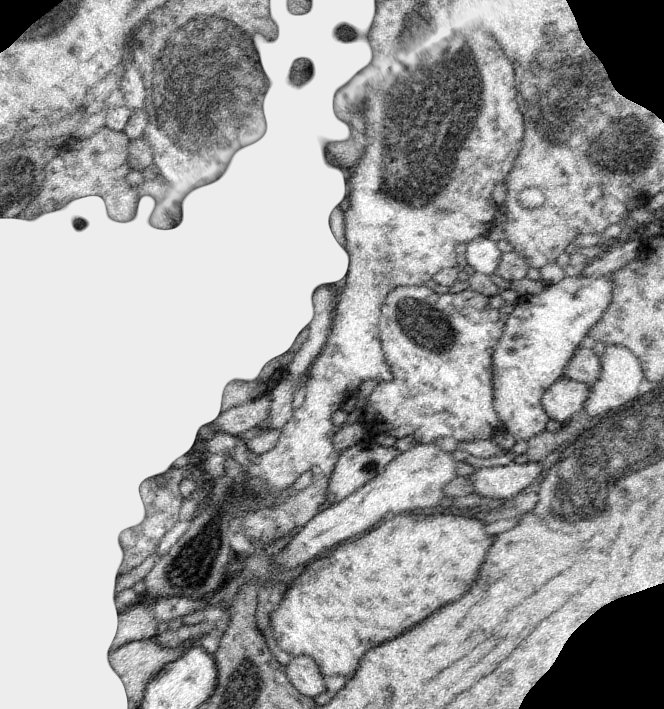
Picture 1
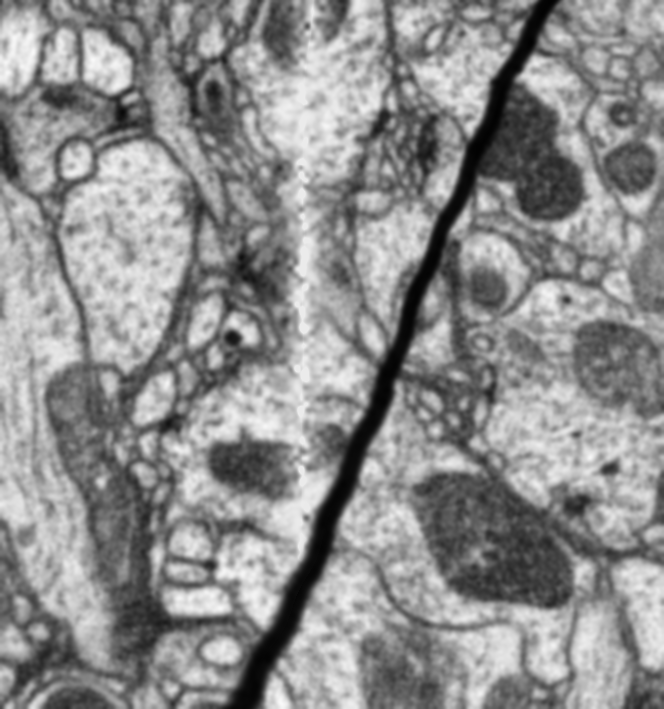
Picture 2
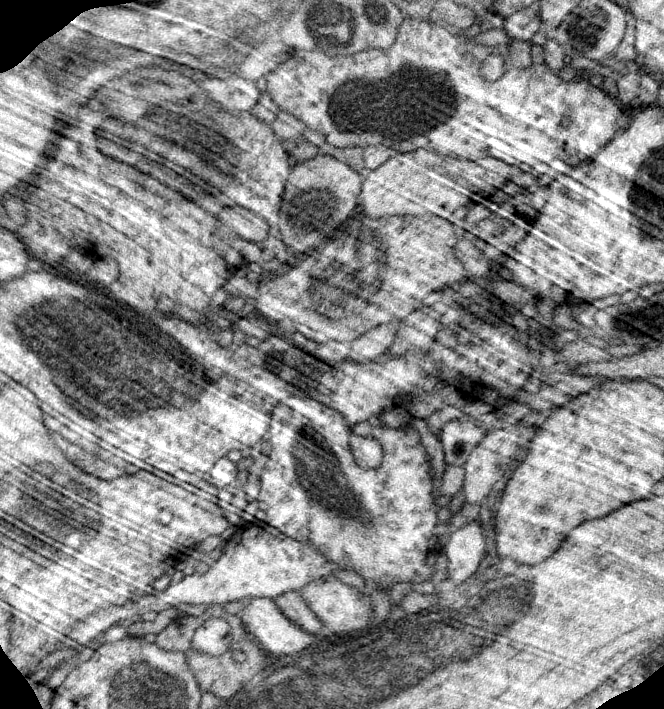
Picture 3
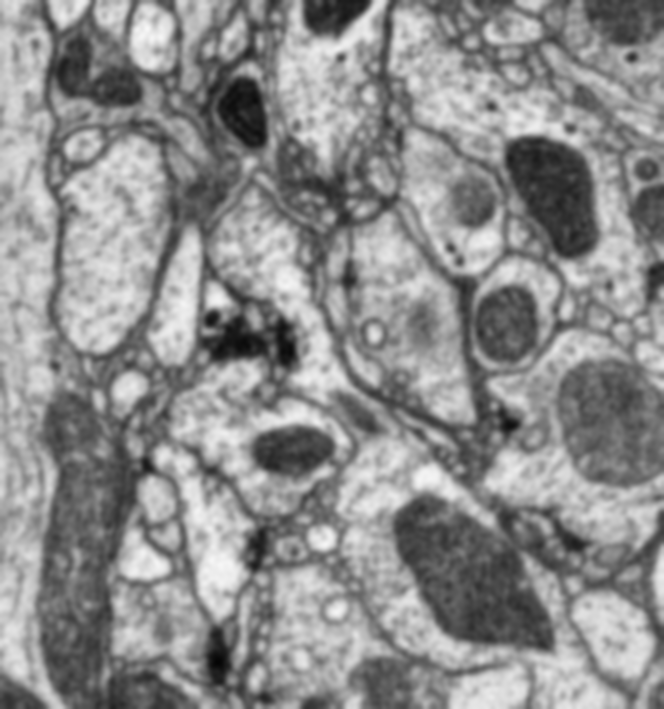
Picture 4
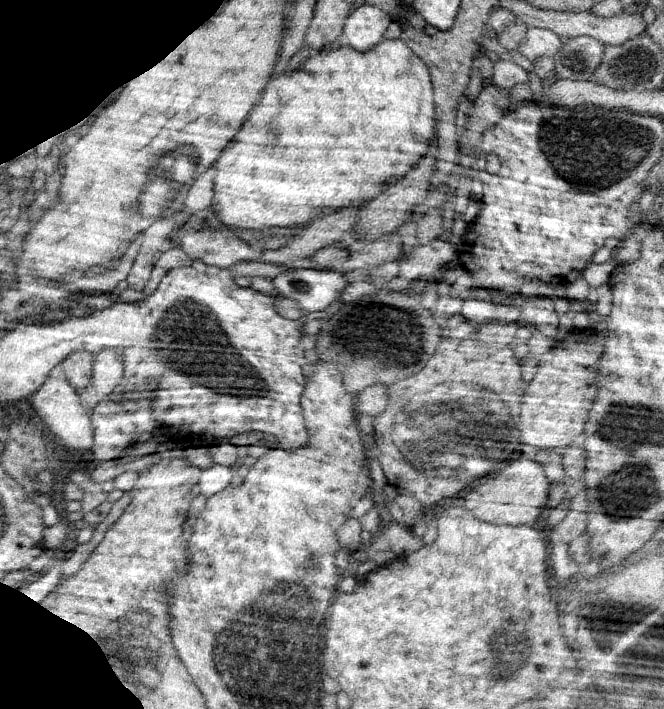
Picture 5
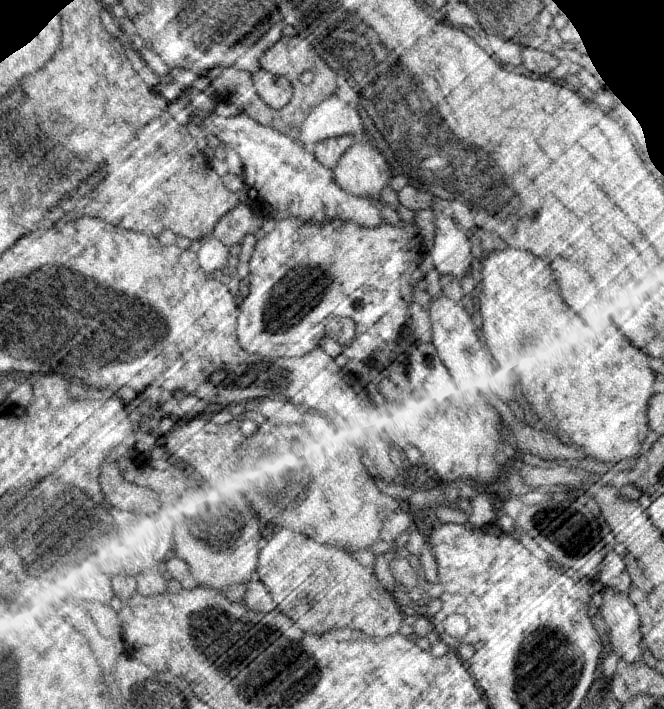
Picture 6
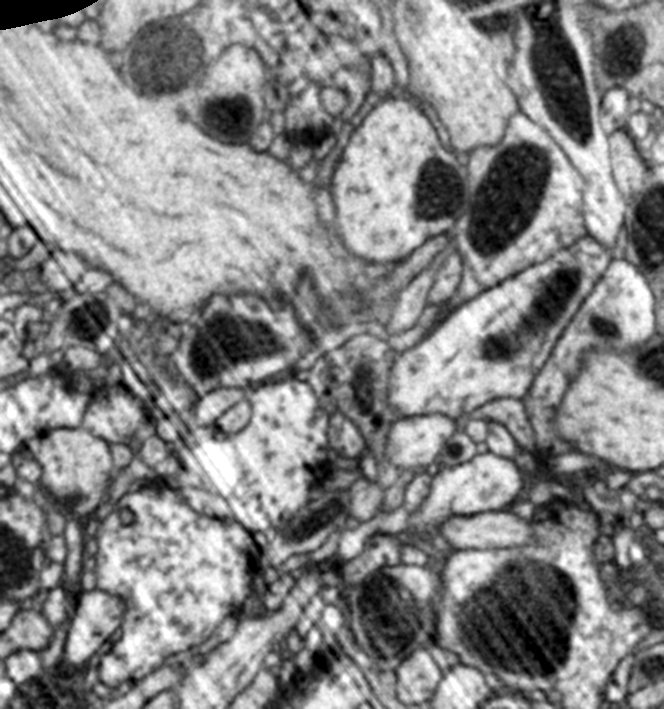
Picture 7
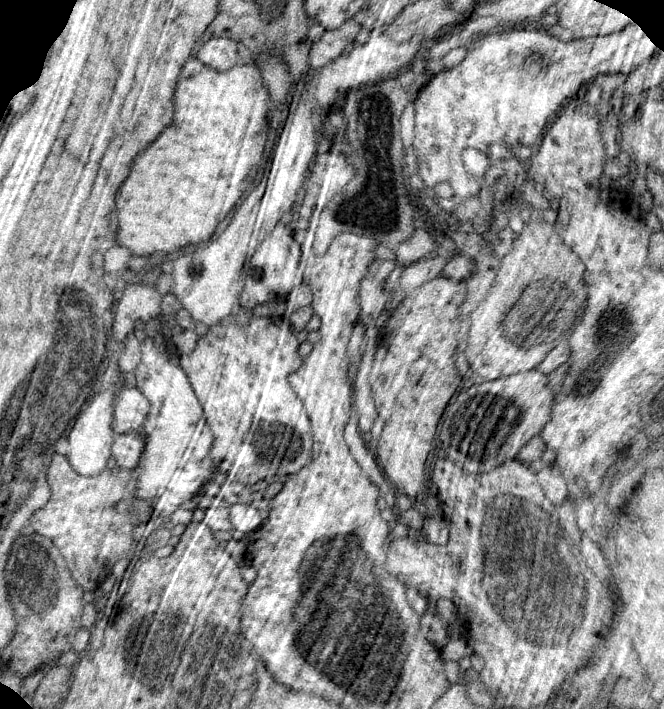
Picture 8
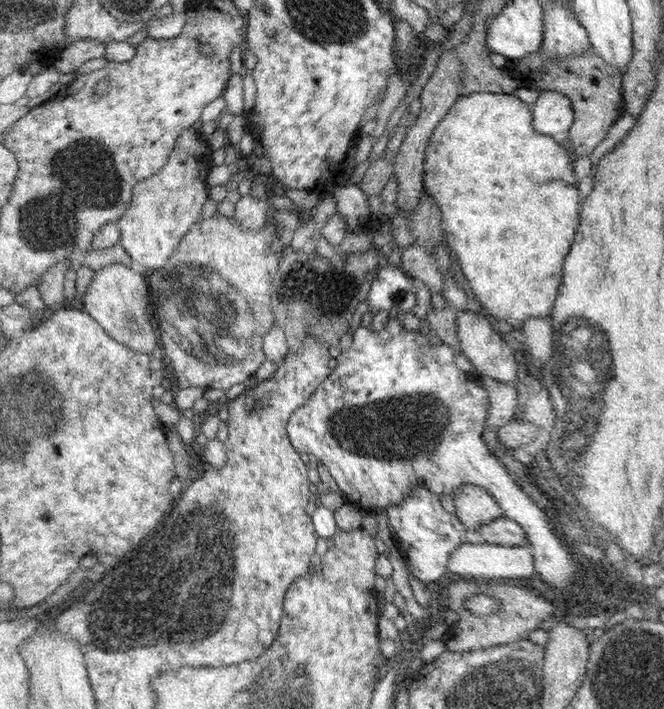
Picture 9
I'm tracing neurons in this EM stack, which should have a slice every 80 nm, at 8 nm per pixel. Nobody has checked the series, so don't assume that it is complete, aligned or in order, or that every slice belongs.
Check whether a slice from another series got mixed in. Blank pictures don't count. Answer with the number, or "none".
7

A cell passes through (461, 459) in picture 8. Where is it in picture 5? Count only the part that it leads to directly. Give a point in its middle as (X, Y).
(516, 494)

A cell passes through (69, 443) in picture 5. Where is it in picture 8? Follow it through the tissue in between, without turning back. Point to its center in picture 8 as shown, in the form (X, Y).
(91, 435)

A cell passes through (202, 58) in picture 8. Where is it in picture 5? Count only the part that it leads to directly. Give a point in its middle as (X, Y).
(364, 28)

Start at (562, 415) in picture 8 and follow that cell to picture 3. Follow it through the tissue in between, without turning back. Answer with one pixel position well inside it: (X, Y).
(416, 95)

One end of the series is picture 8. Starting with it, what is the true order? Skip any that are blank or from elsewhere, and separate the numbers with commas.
8, 1, 4, 6, 3, 2, 9, 5

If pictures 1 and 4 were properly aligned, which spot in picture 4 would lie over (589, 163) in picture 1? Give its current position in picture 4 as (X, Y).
(328, 679)

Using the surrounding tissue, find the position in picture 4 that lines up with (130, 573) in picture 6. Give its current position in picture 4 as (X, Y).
(607, 333)

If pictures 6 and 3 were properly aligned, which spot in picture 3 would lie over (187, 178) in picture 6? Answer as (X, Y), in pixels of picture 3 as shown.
(172, 536)

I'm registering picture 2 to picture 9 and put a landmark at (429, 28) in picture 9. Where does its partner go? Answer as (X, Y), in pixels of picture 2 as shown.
(184, 65)

